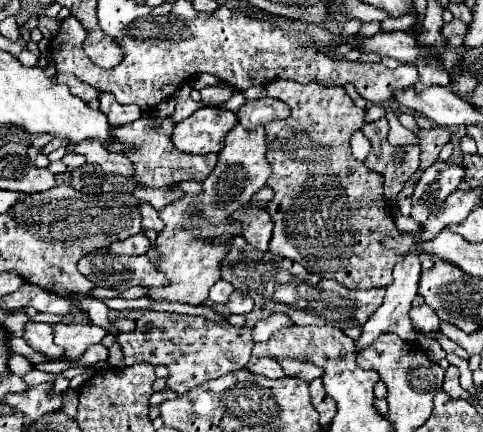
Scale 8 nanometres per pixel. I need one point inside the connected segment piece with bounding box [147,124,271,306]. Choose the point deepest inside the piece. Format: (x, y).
(192, 263)

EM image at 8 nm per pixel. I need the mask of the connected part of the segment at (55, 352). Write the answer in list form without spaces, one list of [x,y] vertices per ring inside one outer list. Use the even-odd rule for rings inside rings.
[[[27,322],[23,340],[47,360],[61,360],[61,358],[65,358],[65,350],[53,342],[53,328],[51,328],[51,324]]]

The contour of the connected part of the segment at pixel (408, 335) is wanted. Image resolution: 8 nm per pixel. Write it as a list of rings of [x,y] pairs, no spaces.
[[[413,246],[409,250],[409,254],[405,258],[401,258],[397,264],[395,264],[395,270],[393,270],[393,284],[387,286],[387,294],[385,294],[385,300],[383,300],[383,306],[373,312],[369,316],[369,320],[361,326],[361,336],[355,340],[355,352],[361,352],[363,348],[367,348],[369,344],[373,344],[377,340],[377,336],[381,334],[387,334],[387,332],[393,332],[393,334],[399,334],[403,340],[407,342],[415,342],[417,340],[417,332],[413,330],[411,326],[411,320],[409,320],[409,310],[411,310],[411,302],[417,294],[417,280],[421,276],[421,262],[419,262],[419,246]]]

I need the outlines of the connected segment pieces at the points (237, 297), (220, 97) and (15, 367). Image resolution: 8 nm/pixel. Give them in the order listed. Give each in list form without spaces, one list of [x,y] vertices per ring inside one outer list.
[[[235,290],[227,300],[227,310],[231,314],[247,314],[253,310],[253,298],[241,290]]]
[[[225,84],[225,86],[207,86],[199,94],[201,94],[201,102],[205,106],[219,106],[219,104],[223,104],[231,98],[233,88],[229,84]]]
[[[9,352],[9,368],[11,368],[17,376],[21,376],[25,370],[33,368],[33,364],[27,362],[27,358],[23,358],[23,356],[15,354],[15,352]]]

